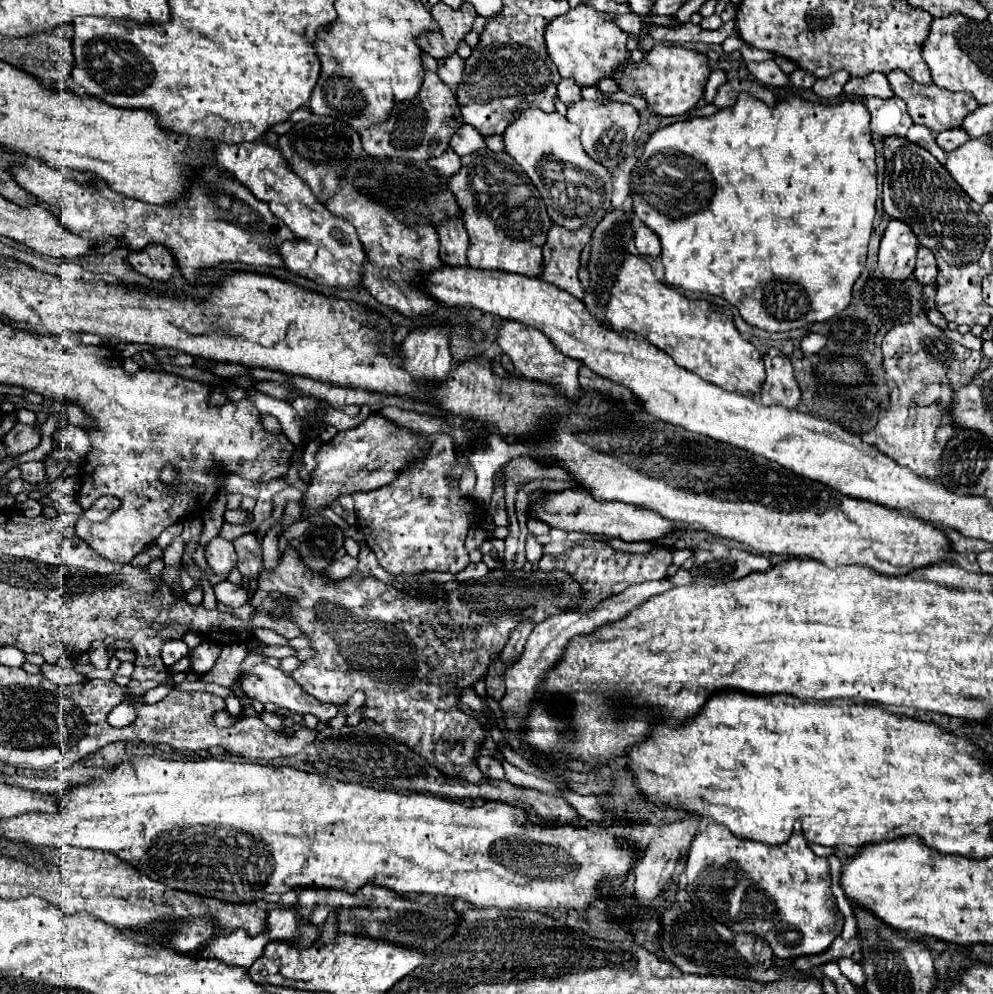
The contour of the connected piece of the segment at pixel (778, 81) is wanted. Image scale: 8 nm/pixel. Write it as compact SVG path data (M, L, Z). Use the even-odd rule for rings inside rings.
M765 60L765 62L743 62L743 64L747 66L749 74L753 74L765 86L785 86L785 84L789 84L787 74L783 74L781 68L773 60Z

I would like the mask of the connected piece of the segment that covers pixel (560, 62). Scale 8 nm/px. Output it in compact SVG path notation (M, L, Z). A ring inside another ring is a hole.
M583 4L551 20L545 32L547 52L549 58L557 64L559 74L563 78L573 78L579 86L593 86L599 78L609 76L613 68L625 62L629 58L627 38L629 34L625 34L619 26L615 26L609 14L595 12L593 8Z

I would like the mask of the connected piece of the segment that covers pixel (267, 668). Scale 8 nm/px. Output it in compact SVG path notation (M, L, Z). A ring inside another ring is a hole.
M260 663L254 666L249 675L253 675L255 684L245 686L247 694L251 698L257 698L259 702L273 702L279 708L285 708L295 714L315 714L319 720L331 720L339 714L341 706L337 704L323 704L321 700L315 700L311 694L303 692L295 680L268 664Z

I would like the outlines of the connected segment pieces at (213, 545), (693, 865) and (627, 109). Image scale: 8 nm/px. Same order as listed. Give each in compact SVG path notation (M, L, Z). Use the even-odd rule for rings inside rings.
M215 536L213 540L209 540L209 544L205 546L205 558L207 558L207 564L211 566L211 570L219 576L229 574L231 568L237 566L235 548L223 536Z
M799 820L795 822L795 830L791 838L779 846L767 846L753 840L739 840L733 834L703 834L699 832L689 848L685 860L685 874L687 874L687 894L693 898L709 916L731 928L733 932L753 934L763 938L771 948L773 954L783 958L797 958L819 954L829 948L835 936L843 930L843 914L837 910L833 892L831 892L831 876L829 876L829 862L827 858L819 858L807 848L807 842L801 832ZM737 894L745 894L739 918L737 918Z
M581 98L579 102L567 104L567 120L581 126L581 144L583 150L605 168L613 170L617 164L621 164L627 156L633 154L633 136L639 126L639 114L629 104L617 104L617 102L593 102Z

